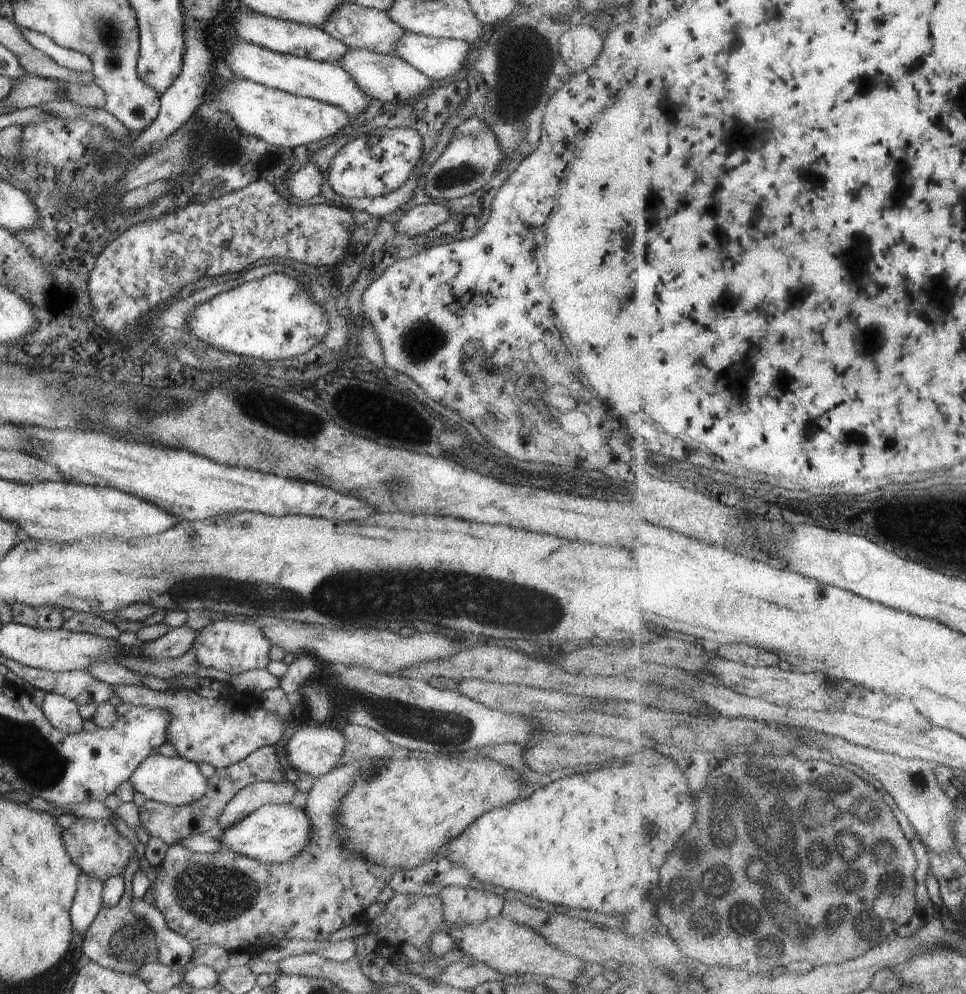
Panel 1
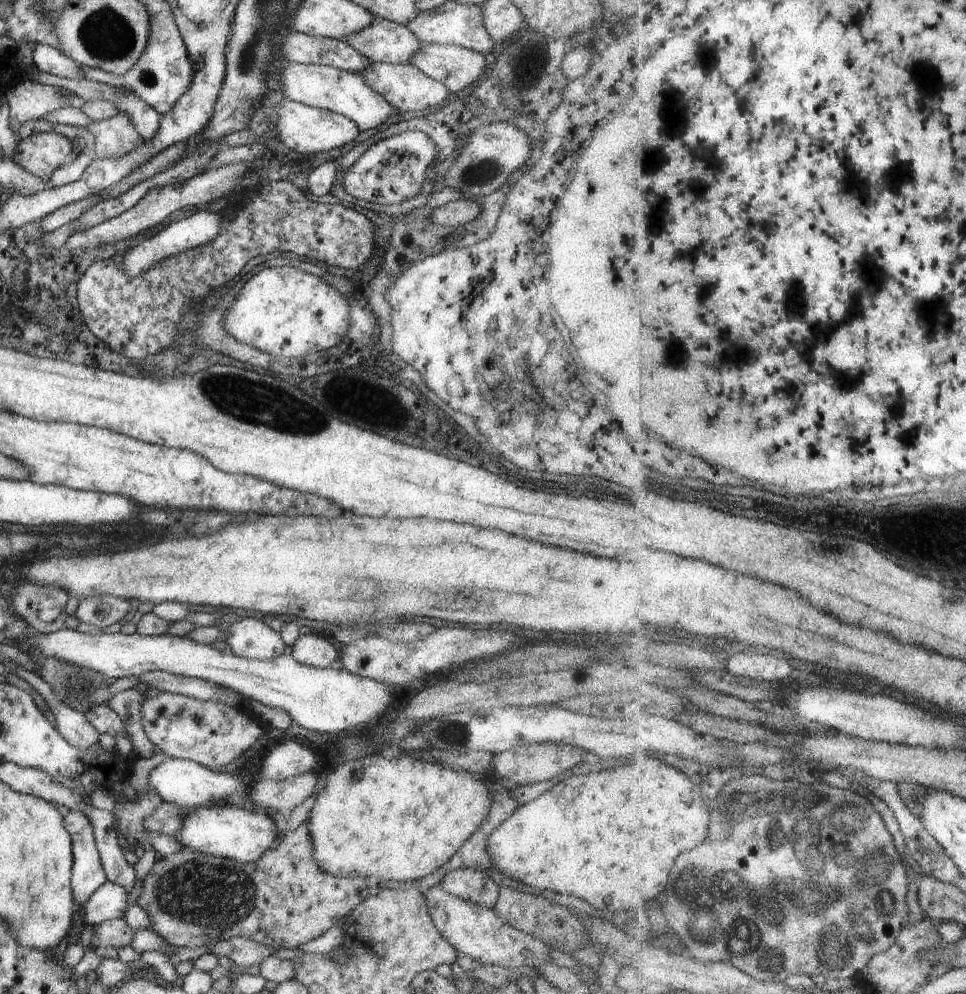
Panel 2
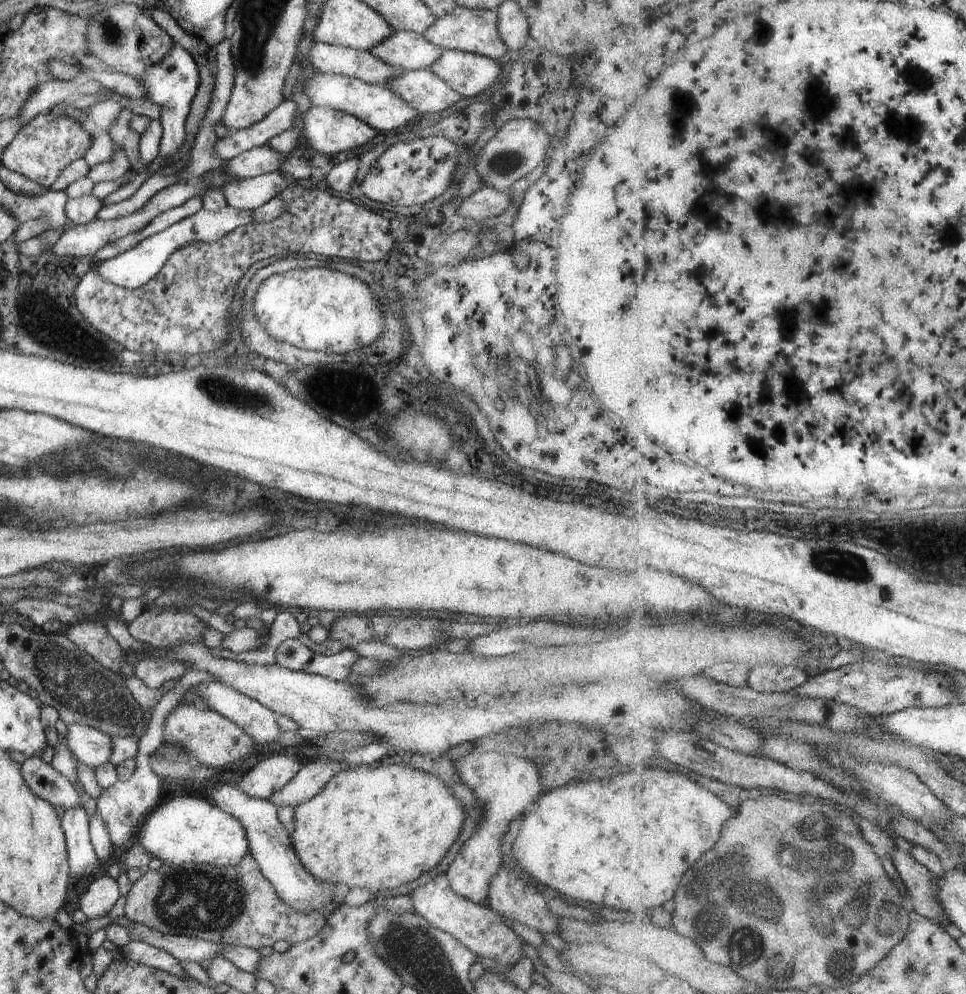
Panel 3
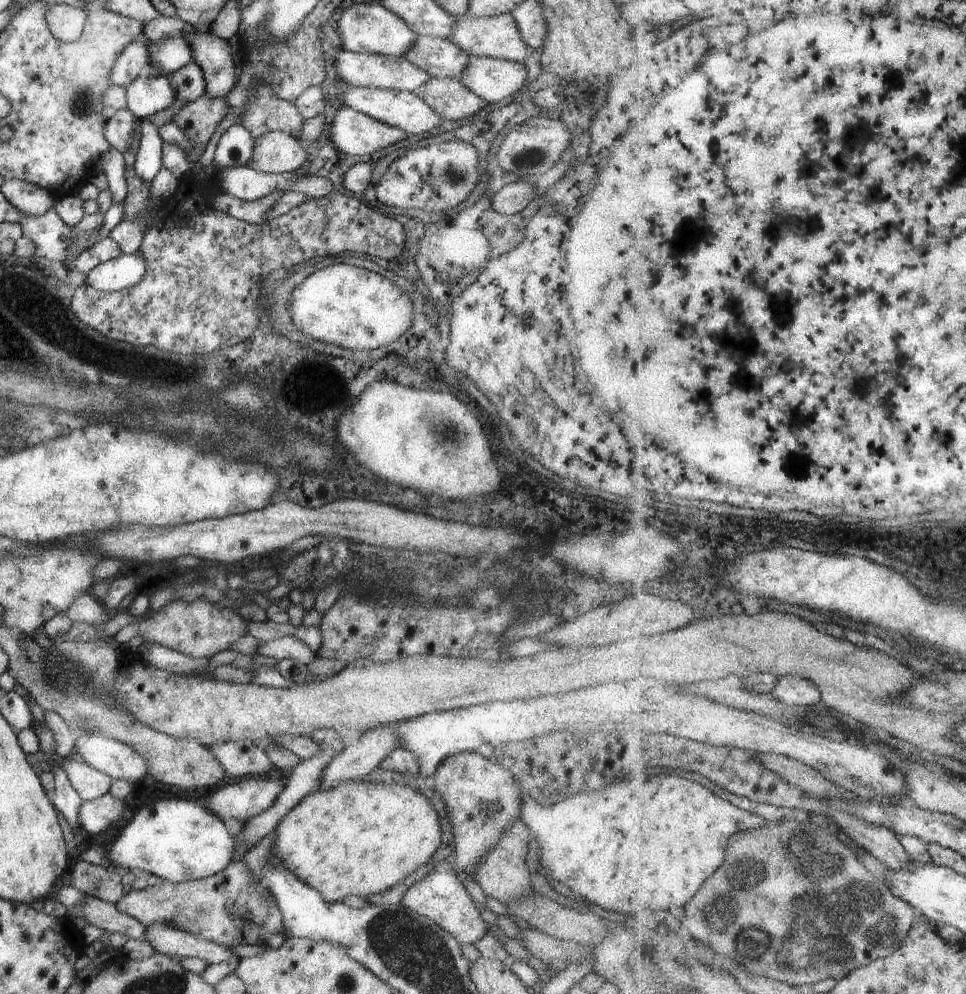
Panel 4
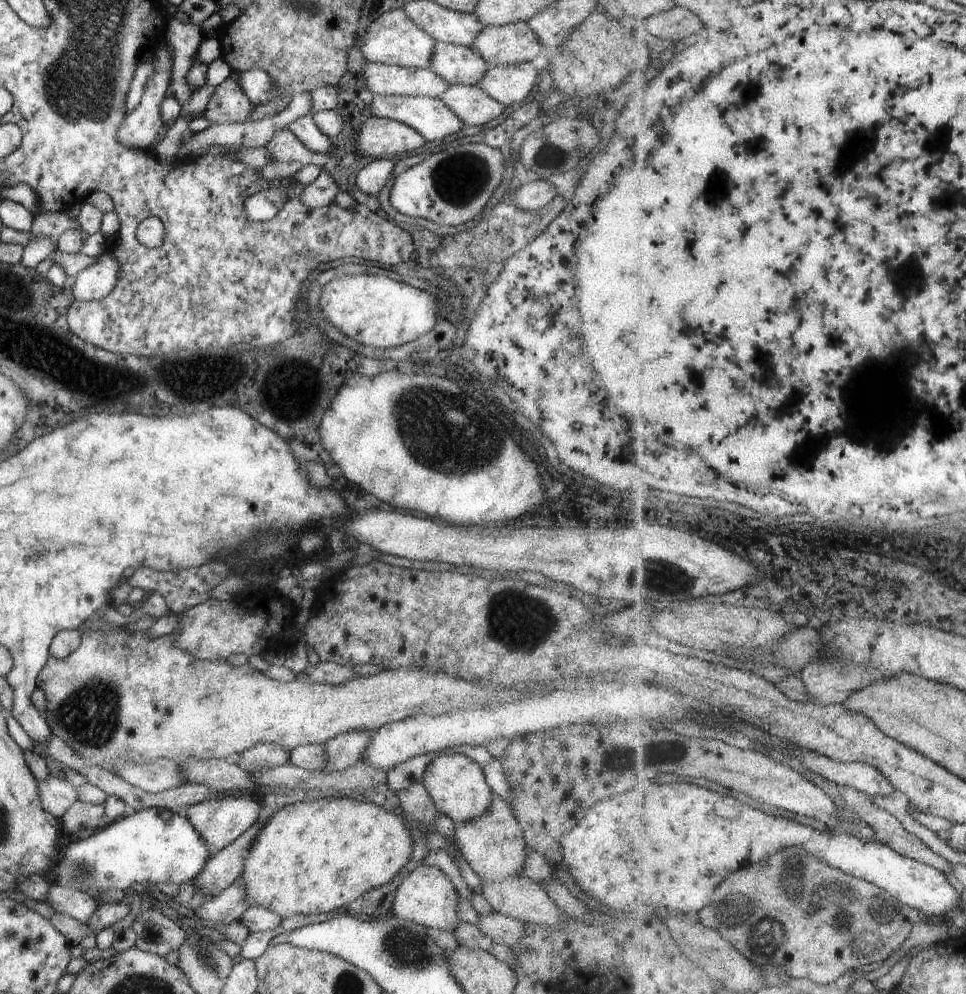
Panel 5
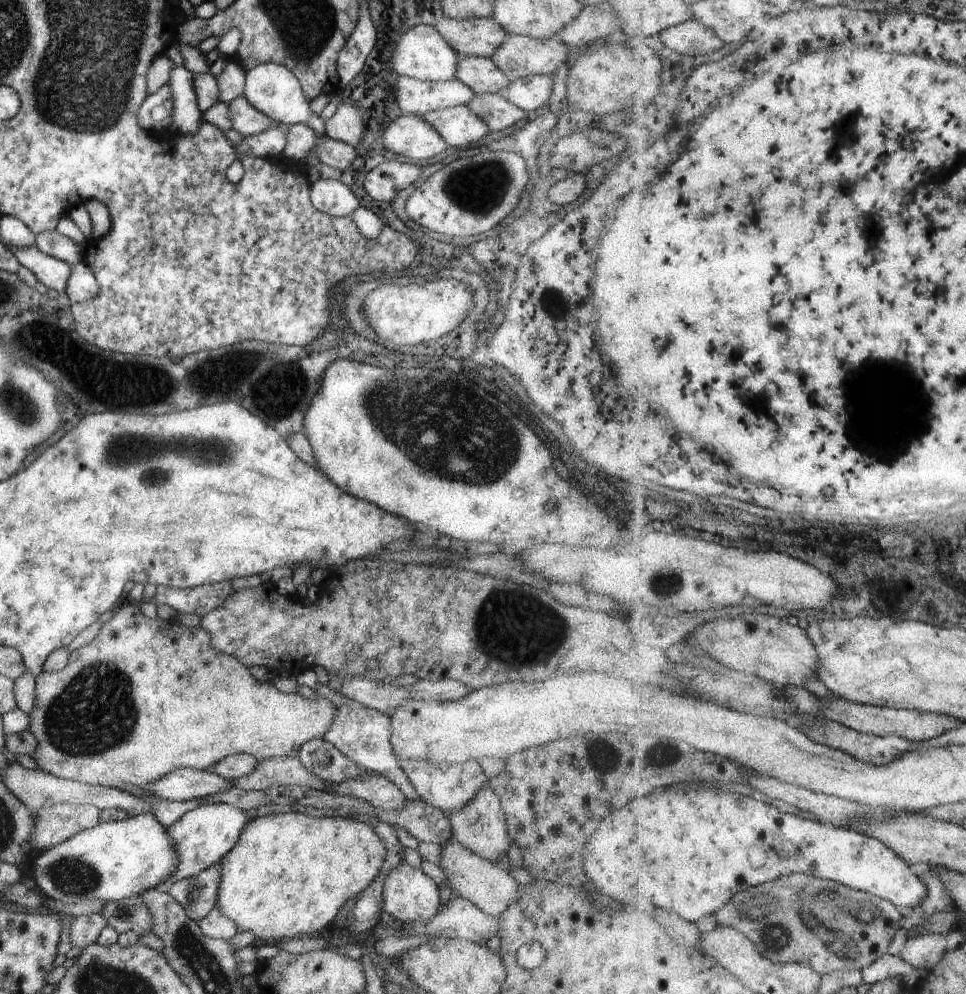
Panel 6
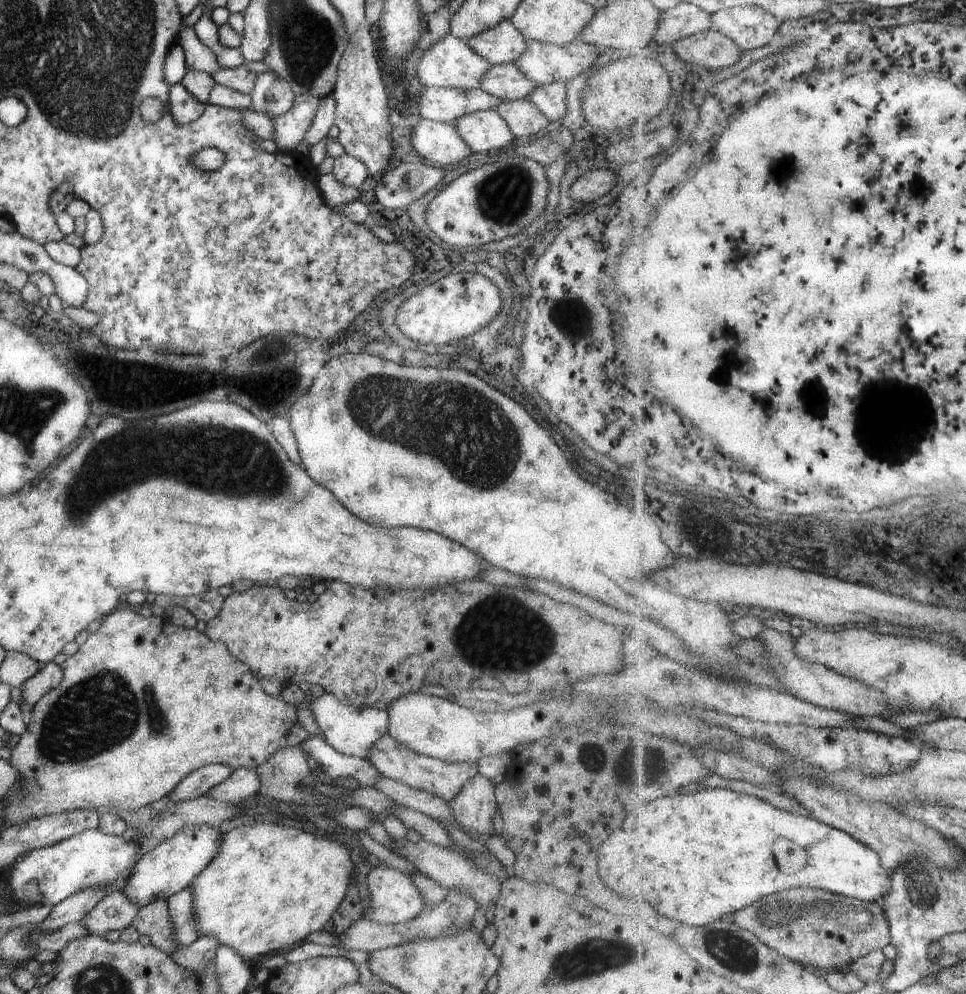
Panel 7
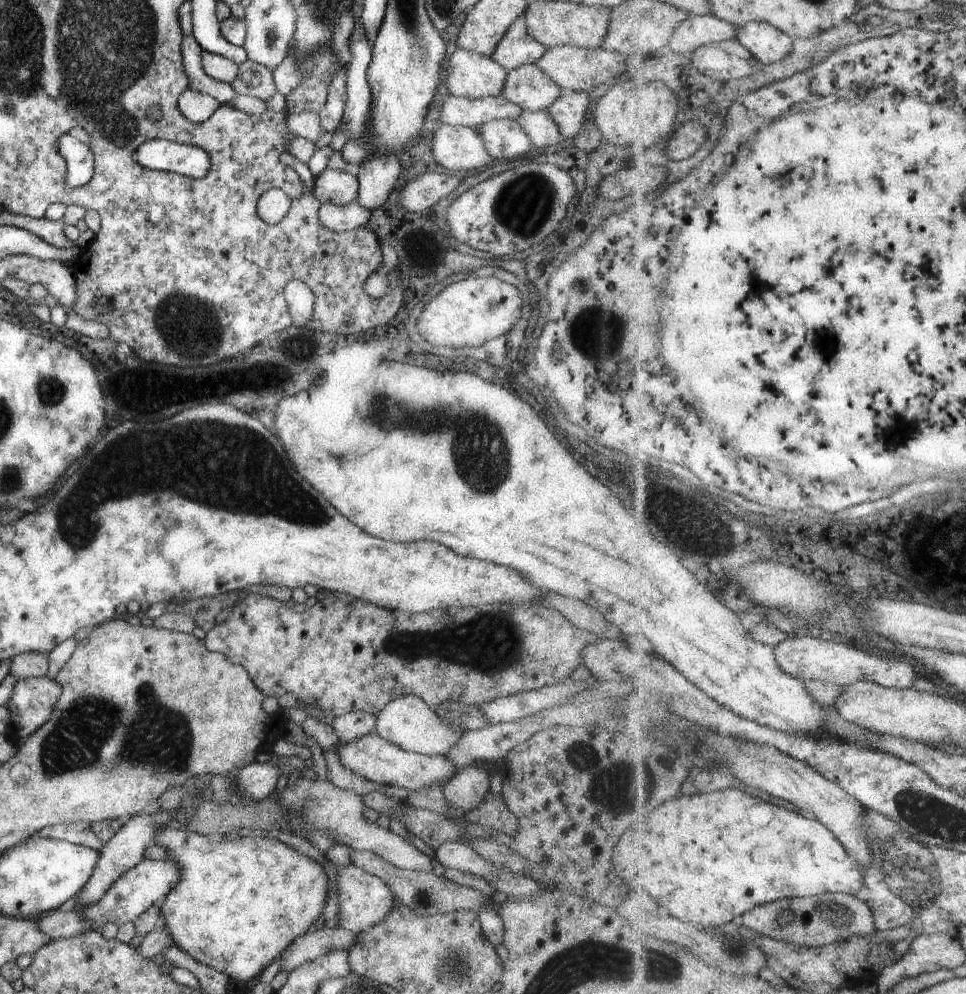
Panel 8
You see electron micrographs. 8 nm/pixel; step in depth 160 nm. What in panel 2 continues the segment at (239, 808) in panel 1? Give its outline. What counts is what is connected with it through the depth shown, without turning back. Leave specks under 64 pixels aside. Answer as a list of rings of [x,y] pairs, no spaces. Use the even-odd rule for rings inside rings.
[[[312,771],[283,780],[257,779],[255,784],[248,788],[249,800],[261,810],[277,810],[287,814],[313,792],[315,782],[316,776]]]

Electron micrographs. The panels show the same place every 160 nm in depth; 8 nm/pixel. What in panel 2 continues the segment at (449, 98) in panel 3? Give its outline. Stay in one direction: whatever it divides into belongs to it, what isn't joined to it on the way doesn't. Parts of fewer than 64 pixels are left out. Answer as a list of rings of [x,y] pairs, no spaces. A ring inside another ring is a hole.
[[[367,62],[367,66],[359,72],[361,80],[365,86],[381,95],[392,107],[399,112],[405,110],[423,110],[427,106],[435,106],[443,102],[450,93],[442,82],[436,81],[424,75],[418,68],[411,63],[399,63],[392,65],[389,63]]]

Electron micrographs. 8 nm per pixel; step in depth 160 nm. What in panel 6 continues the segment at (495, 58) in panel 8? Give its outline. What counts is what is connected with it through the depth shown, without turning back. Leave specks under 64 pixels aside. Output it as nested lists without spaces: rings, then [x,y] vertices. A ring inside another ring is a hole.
[[[443,16],[433,28],[463,57],[489,57],[506,39],[506,30],[493,18],[453,20]]]

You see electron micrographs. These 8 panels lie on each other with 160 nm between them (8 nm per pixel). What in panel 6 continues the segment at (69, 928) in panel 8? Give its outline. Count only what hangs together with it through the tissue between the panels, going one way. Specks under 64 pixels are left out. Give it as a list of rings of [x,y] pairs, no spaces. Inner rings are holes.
[[[140,895],[127,896],[118,901],[107,901],[100,913],[106,925],[118,933],[133,931],[139,936],[143,932],[152,932],[151,915],[145,903],[140,900]]]

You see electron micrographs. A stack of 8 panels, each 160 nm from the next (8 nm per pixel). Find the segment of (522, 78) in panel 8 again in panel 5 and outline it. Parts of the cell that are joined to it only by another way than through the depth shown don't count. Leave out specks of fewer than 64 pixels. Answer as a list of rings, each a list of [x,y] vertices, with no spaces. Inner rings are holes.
[[[436,41],[428,70],[451,85],[475,85],[488,69],[481,55],[469,47]]]

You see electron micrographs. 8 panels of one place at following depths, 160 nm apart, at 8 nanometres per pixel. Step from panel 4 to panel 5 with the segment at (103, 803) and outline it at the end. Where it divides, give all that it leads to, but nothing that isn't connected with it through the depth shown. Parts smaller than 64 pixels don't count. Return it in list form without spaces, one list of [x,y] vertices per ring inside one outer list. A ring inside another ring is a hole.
[[[77,800],[60,816],[62,824],[60,828],[70,837],[75,838],[81,826],[95,828],[102,825],[105,822],[103,816],[104,806],[102,803],[94,805]]]

